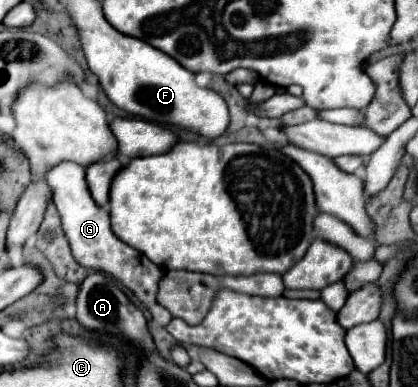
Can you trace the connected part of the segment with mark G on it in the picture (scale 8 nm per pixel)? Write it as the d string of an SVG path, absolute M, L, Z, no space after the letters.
M64 161L48 171L46 181L54 191L52 201L60 213L62 229L70 241L70 249L72 249L72 255L78 261L78 265L106 273L112 279L118 279L126 289L130 289L148 307L154 321L158 321L160 325L166 325L172 319L172 315L168 313L168 309L164 309L156 301L158 283L160 283L160 277L164 277L164 271L158 265L154 265L144 253L126 245L112 233L110 215L104 209L100 209L96 205L96 201L92 201L92 197L90 197L84 167Z

